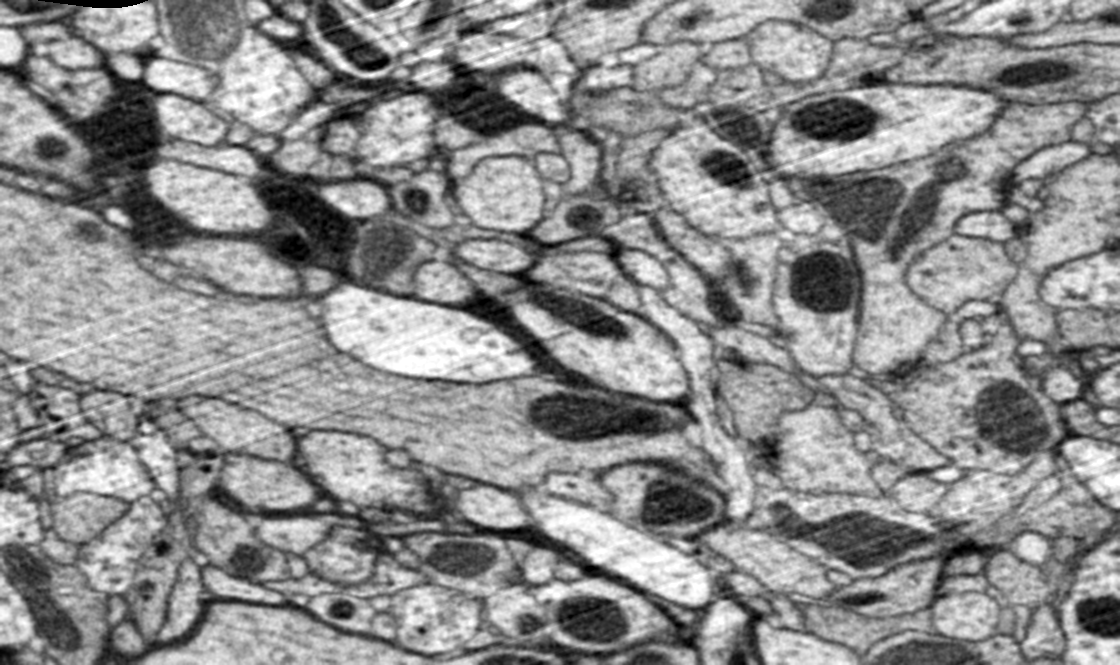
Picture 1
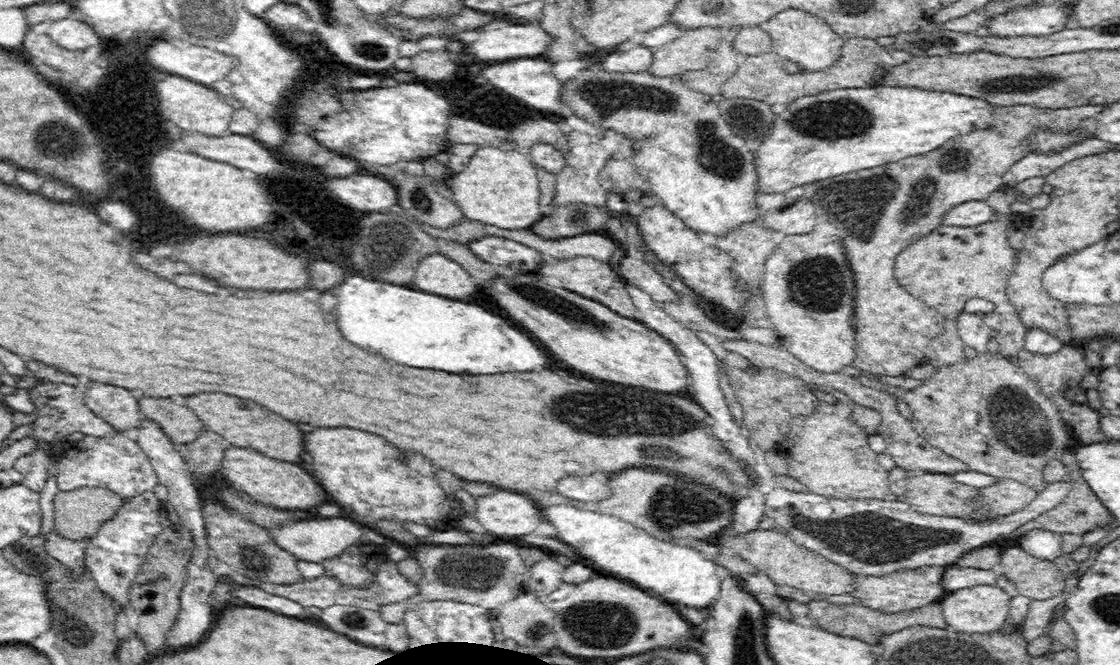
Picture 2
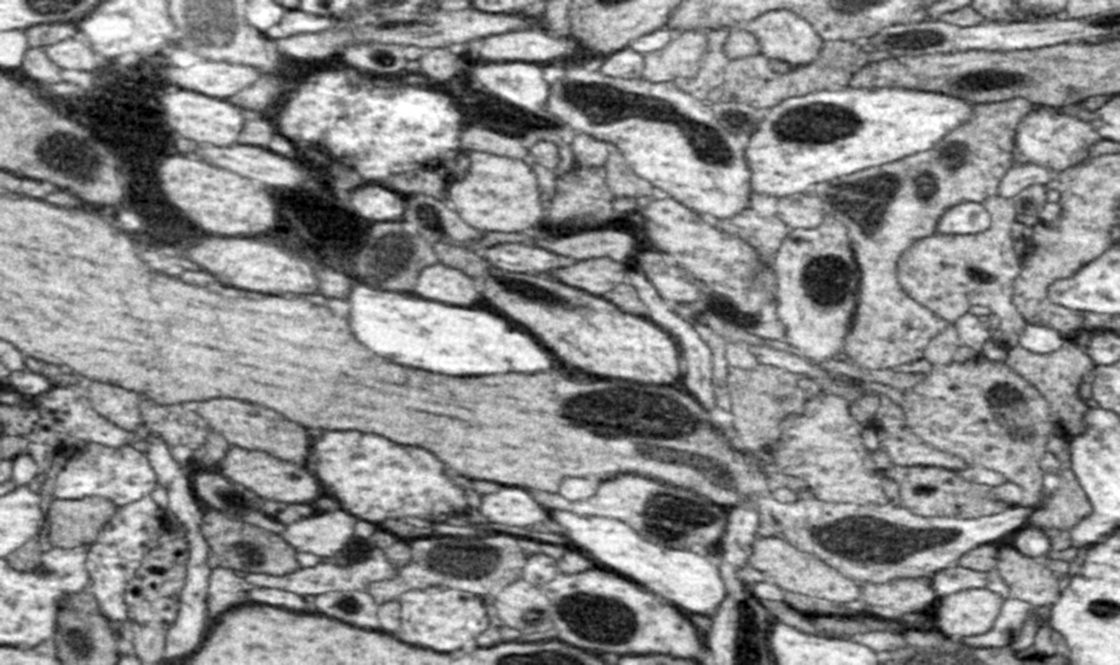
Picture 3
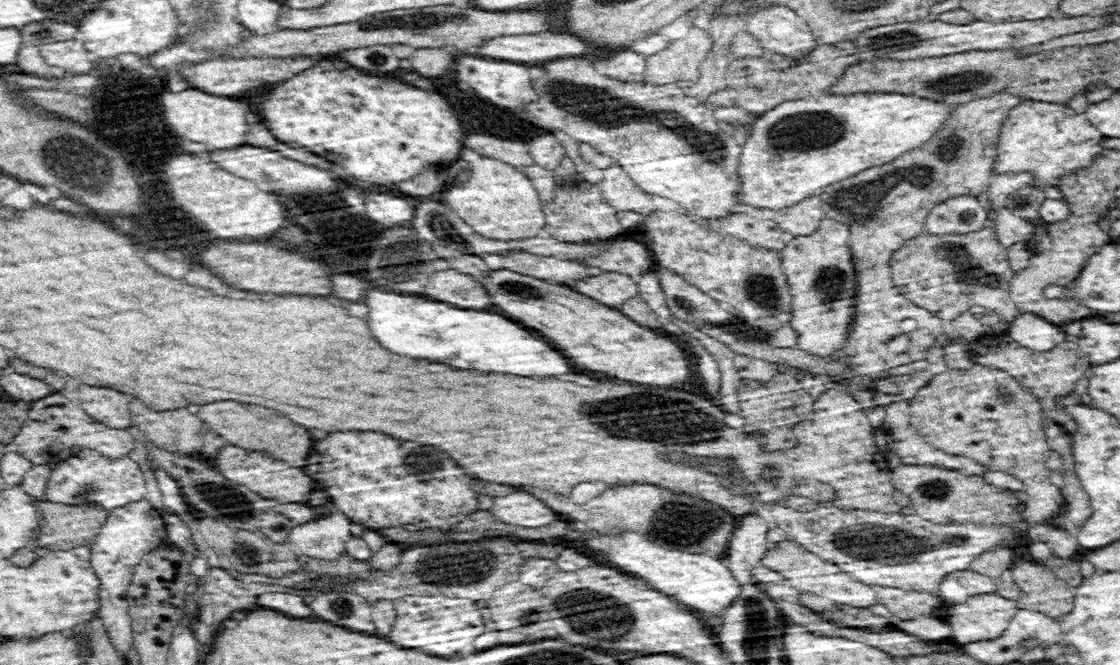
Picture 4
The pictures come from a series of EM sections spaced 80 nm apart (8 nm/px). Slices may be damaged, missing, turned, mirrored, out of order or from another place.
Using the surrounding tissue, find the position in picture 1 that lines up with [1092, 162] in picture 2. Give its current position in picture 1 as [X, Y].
[1090, 165]

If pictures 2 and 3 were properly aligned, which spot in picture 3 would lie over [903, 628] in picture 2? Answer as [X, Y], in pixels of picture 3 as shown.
[896, 633]

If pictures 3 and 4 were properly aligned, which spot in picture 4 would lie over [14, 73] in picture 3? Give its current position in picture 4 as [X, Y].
[9, 72]

